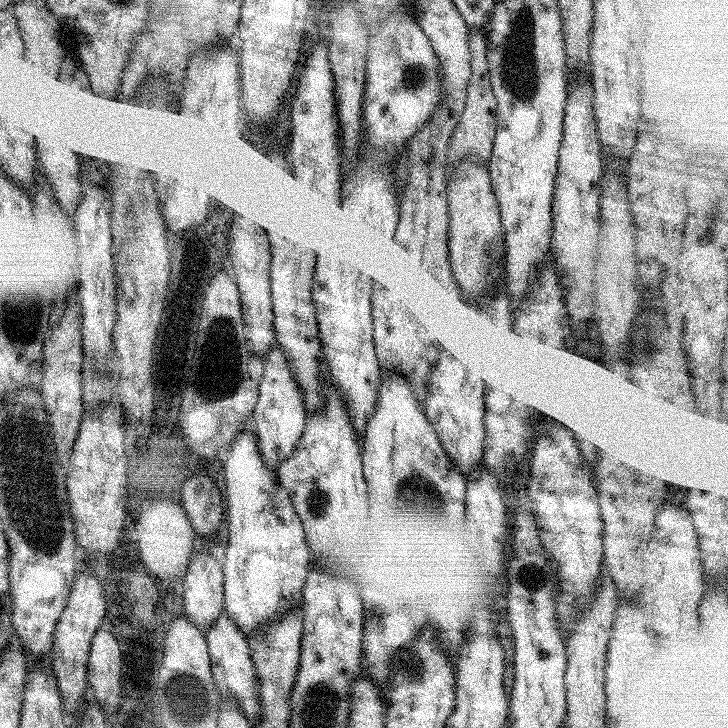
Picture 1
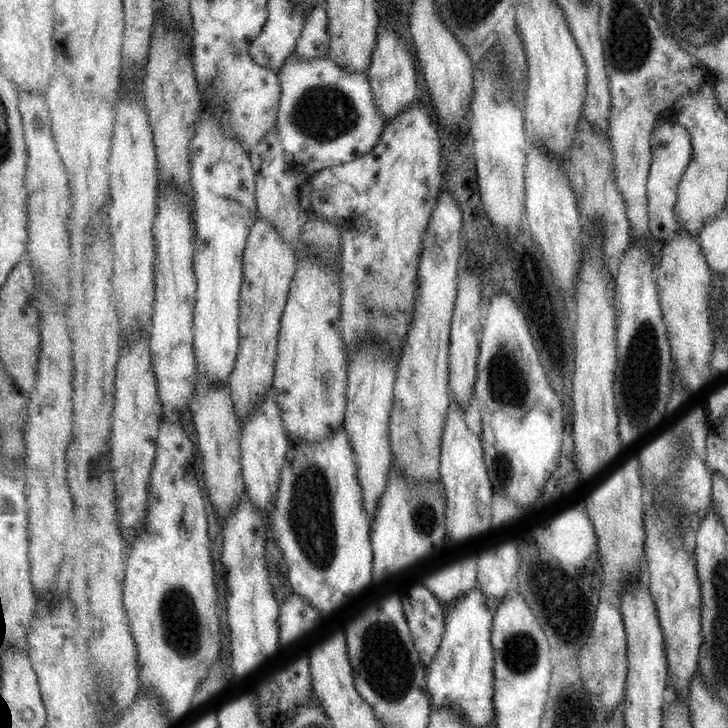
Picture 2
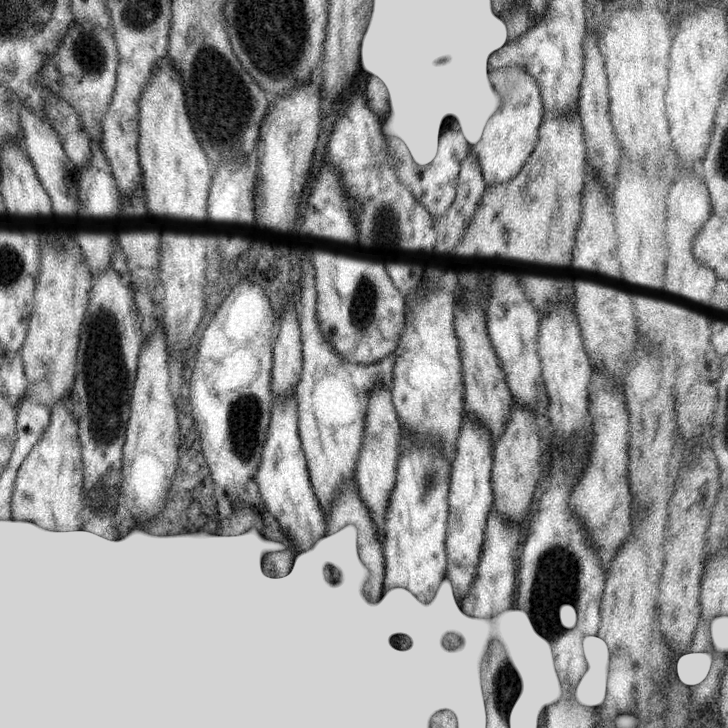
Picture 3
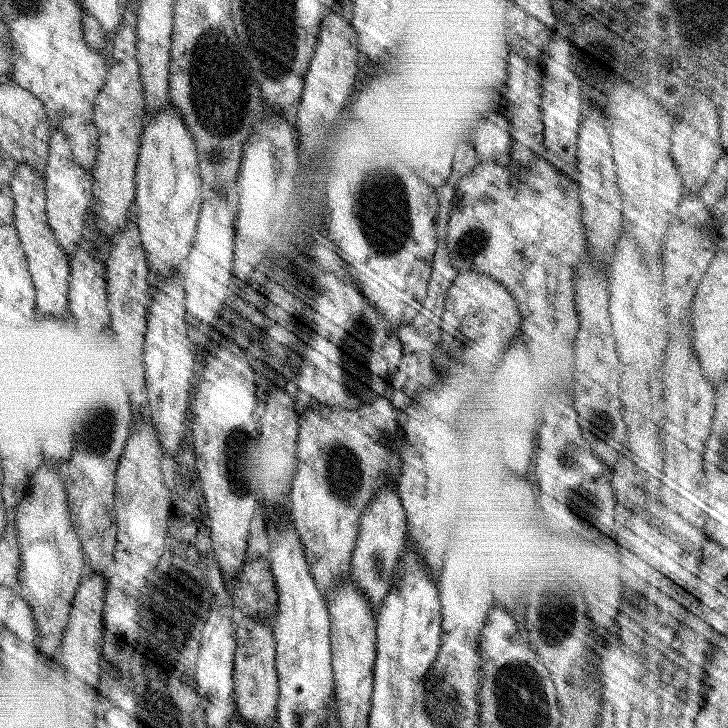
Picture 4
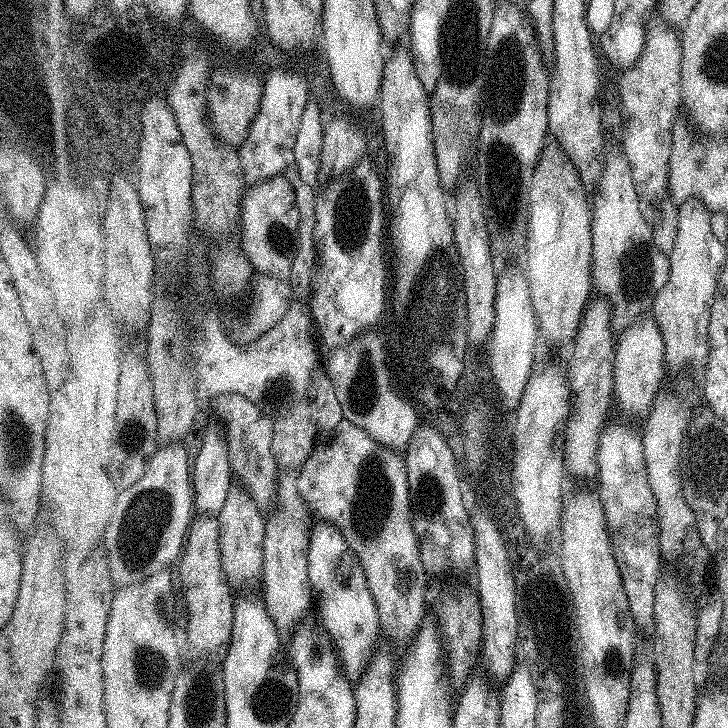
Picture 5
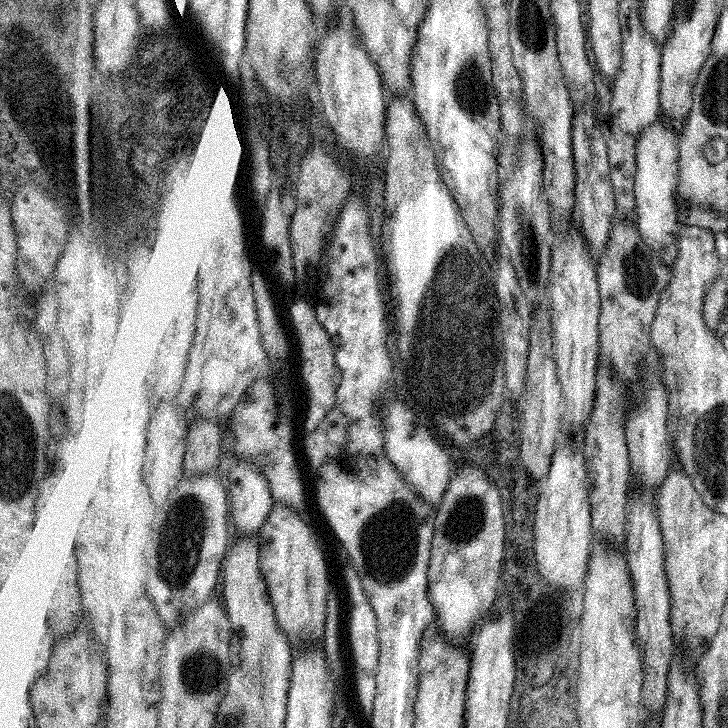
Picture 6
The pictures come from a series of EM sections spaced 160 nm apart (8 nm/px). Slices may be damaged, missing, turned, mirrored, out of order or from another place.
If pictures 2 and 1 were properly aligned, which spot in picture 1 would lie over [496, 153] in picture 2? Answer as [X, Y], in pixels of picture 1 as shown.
[260, 111]

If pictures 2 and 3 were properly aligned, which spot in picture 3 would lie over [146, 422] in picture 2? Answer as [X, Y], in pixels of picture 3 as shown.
[598, 386]

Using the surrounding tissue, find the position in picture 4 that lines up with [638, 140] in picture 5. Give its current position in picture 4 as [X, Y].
[78, 141]

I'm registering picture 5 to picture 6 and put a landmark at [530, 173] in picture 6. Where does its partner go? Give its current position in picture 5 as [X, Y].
[520, 160]

